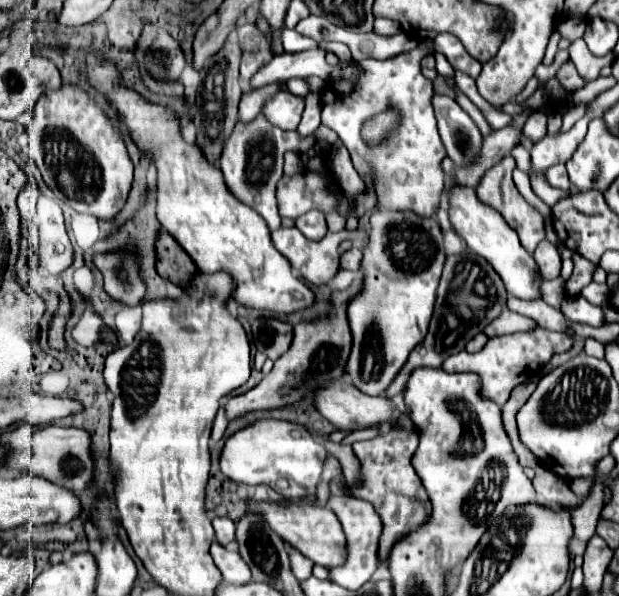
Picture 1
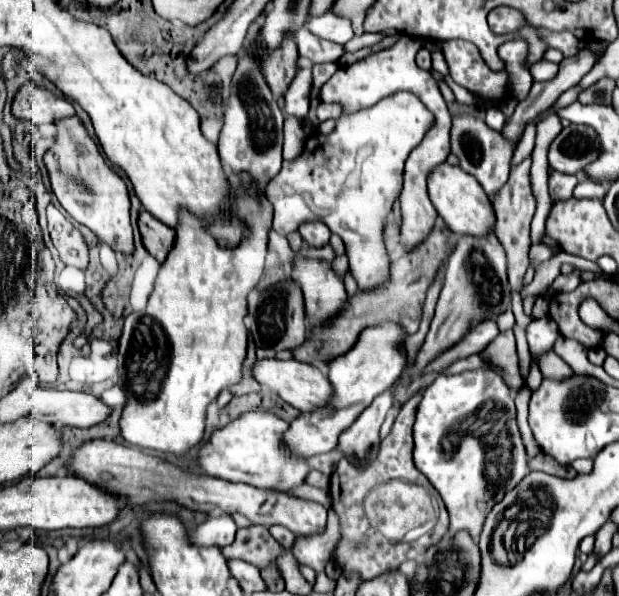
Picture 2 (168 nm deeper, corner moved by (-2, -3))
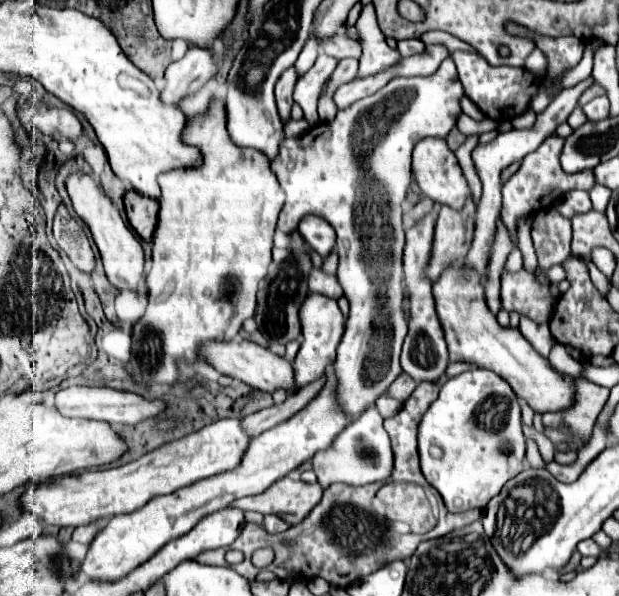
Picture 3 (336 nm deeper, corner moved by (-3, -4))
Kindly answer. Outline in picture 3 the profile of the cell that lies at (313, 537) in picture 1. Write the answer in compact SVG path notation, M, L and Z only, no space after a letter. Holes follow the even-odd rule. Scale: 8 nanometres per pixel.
M282 477L264 493L236 499L228 507L240 511L258 511L262 515L276 515L288 525L296 525L302 523L302 519L306 519L306 515L318 505L322 491L324 489L318 483L308 485L304 481Z

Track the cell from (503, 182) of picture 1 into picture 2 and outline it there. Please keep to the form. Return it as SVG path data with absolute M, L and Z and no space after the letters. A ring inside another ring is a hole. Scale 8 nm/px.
M525 158L519 166L513 166L509 180L499 190L499 194L493 202L493 208L497 214L497 238L503 244L505 254L507 254L507 274L509 274L511 292L517 292L523 288L523 276L525 276L525 270L529 266L529 260L527 260L527 252L531 246L529 226L531 226L531 218L533 218L535 206L537 206L537 200L535 200L533 188L531 188L529 168L531 168L531 158Z

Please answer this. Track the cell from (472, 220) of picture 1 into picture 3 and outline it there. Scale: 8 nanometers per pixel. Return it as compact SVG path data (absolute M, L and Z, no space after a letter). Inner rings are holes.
M422 139L422 143L418 143L418 147L414 147L412 173L418 181L424 197L432 199L438 205L448 205L448 207L460 211L464 207L464 201L472 199L472 191L468 187L468 181L464 179L462 169L444 139Z

